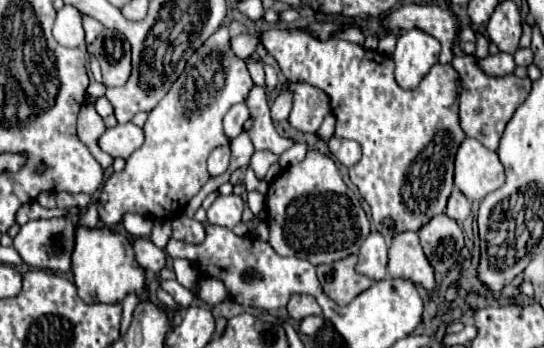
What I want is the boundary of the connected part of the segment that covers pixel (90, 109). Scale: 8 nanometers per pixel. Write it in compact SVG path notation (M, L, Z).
M86 103L86 105L82 107L80 115L78 115L78 137L80 137L80 141L88 147L88 151L94 155L94 159L96 159L104 169L108 169L114 159L98 147L98 139L100 139L100 135L102 135L104 131L106 131L104 119L96 113L94 103Z

